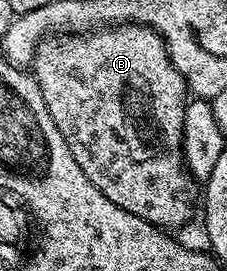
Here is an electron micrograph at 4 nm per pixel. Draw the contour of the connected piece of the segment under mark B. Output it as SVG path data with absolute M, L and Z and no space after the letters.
M112 25L94 30L89 33L76 33L74 35L51 35L39 42L35 49L35 57L30 63L33 76L39 90L41 99L45 99L45 107L49 107L49 115L53 115L53 123L57 123L57 131L61 131L61 139L69 143L69 151L73 151L73 159L77 159L77 167L85 171L89 183L105 195L117 207L137 215L141 219L148 221L150 225L158 225L164 231L176 231L191 217L191 212L195 209L195 188L196 182L190 173L183 159L183 124L185 123L185 111L189 100L189 90L187 84L183 82L183 77L175 70L173 63L167 54L167 45L163 42L163 36L148 25Z

